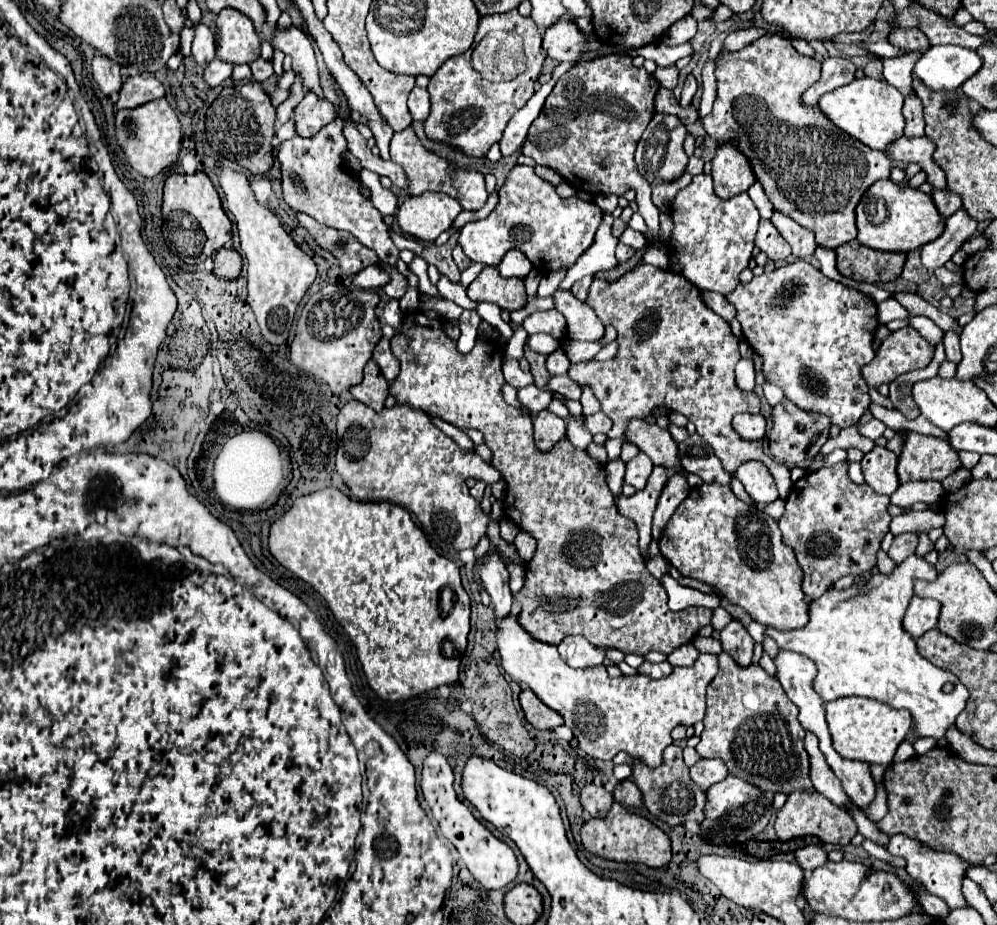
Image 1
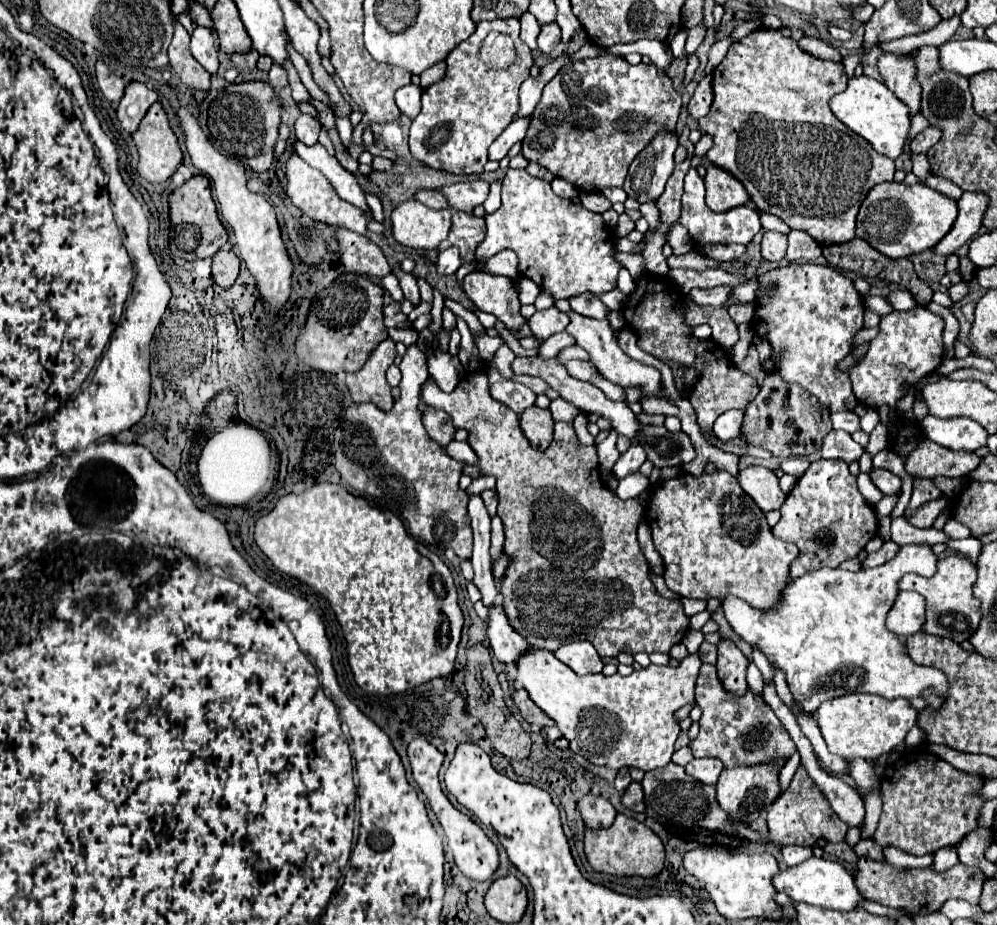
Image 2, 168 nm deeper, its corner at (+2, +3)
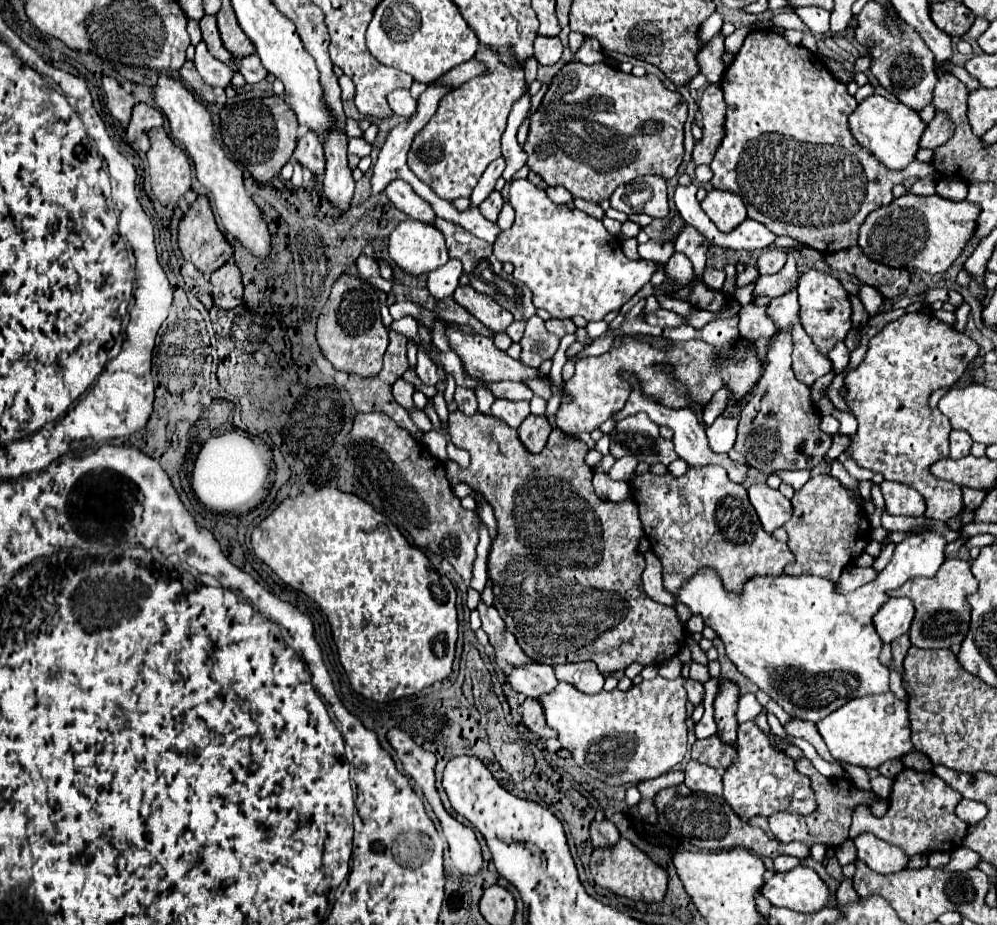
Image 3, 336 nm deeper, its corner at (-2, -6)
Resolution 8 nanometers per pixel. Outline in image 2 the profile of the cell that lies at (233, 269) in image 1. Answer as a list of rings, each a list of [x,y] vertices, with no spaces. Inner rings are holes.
[[[232,250],[216,252],[214,258],[212,258],[212,278],[214,278],[214,282],[220,288],[228,290],[234,284],[234,280],[238,278],[238,266],[240,266],[240,262],[238,262],[238,258]]]

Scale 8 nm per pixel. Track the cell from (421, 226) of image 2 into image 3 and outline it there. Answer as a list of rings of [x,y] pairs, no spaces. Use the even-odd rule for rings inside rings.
[[[406,219],[388,237],[390,259],[412,275],[430,273],[448,261],[446,239],[432,223]]]

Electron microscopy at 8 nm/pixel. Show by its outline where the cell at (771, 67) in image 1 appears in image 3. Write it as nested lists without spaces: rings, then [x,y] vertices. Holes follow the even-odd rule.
[[[754,29],[752,33],[748,33],[742,49],[734,55],[734,61],[726,67],[724,77],[722,77],[722,91],[724,91],[724,99],[726,99],[726,121],[724,121],[724,139],[714,155],[714,161],[710,163],[712,167],[712,185],[714,189],[724,189],[724,191],[732,191],[736,195],[742,197],[746,209],[748,209],[748,217],[754,221],[764,223],[772,233],[776,235],[788,235],[792,239],[796,239],[800,245],[812,247],[820,253],[836,253],[842,249],[850,249],[854,245],[858,245],[858,229],[864,223],[866,215],[882,205],[888,205],[894,197],[892,197],[892,187],[896,183],[902,183],[904,179],[911,177],[919,179],[934,173],[934,165],[932,163],[920,163],[914,159],[906,169],[902,171],[888,171],[874,155],[870,155],[870,151],[866,151],[864,147],[860,147],[856,143],[856,139],[852,137],[850,129],[848,129],[848,115],[856,109],[856,99],[848,93],[846,85],[842,81],[838,81],[828,67],[822,63],[822,59],[818,59],[814,53],[810,53],[808,49],[804,49],[802,45],[790,45],[782,35],[778,35],[772,29]]]

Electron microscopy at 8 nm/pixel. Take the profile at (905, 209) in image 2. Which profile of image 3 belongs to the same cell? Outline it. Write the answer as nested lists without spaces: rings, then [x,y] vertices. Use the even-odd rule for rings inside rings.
[[[902,195],[888,207],[872,211],[860,227],[860,249],[878,263],[904,269],[920,269],[924,273],[942,273],[960,255],[974,233],[974,223],[980,213],[978,205],[968,201],[948,201],[940,195]]]

